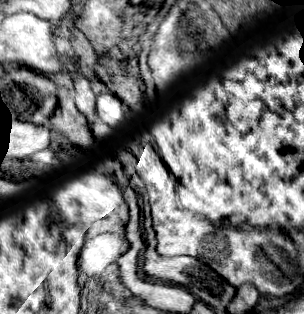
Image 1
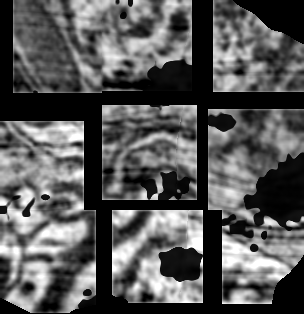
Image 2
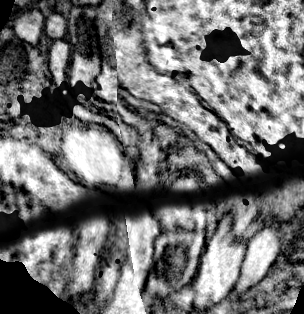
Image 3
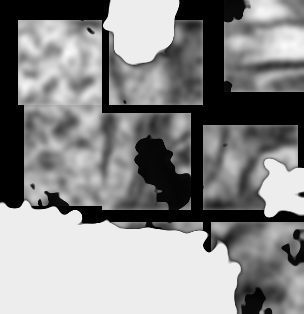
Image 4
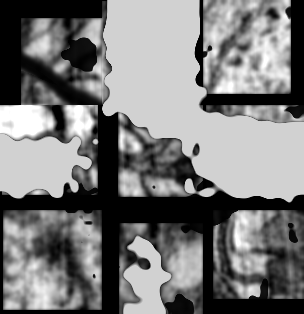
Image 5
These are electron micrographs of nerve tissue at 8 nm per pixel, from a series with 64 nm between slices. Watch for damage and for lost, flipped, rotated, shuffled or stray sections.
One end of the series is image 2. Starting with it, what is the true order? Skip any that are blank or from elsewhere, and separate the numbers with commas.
2, 1, 3, 4, 5

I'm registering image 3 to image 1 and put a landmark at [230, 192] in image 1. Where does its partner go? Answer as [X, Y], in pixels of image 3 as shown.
[179, 26]

